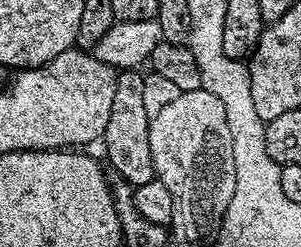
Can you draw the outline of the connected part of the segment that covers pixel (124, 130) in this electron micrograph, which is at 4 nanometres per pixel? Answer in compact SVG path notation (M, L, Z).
M123 70L118 78L115 101L112 102L111 117L108 119L104 136L106 155L121 180L133 188L148 185L156 178L152 161L152 141L150 140L150 120L152 116L144 109L144 78L137 70Z

